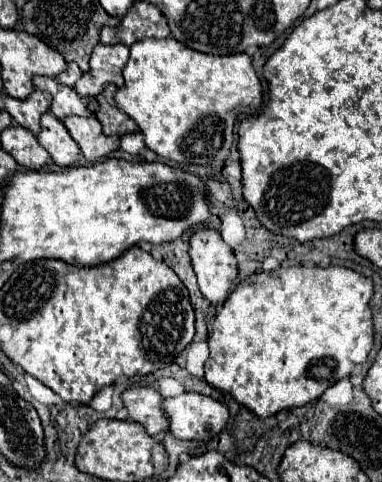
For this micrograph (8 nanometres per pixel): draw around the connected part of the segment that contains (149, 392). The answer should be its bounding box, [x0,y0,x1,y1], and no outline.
[121,388,167,438]

